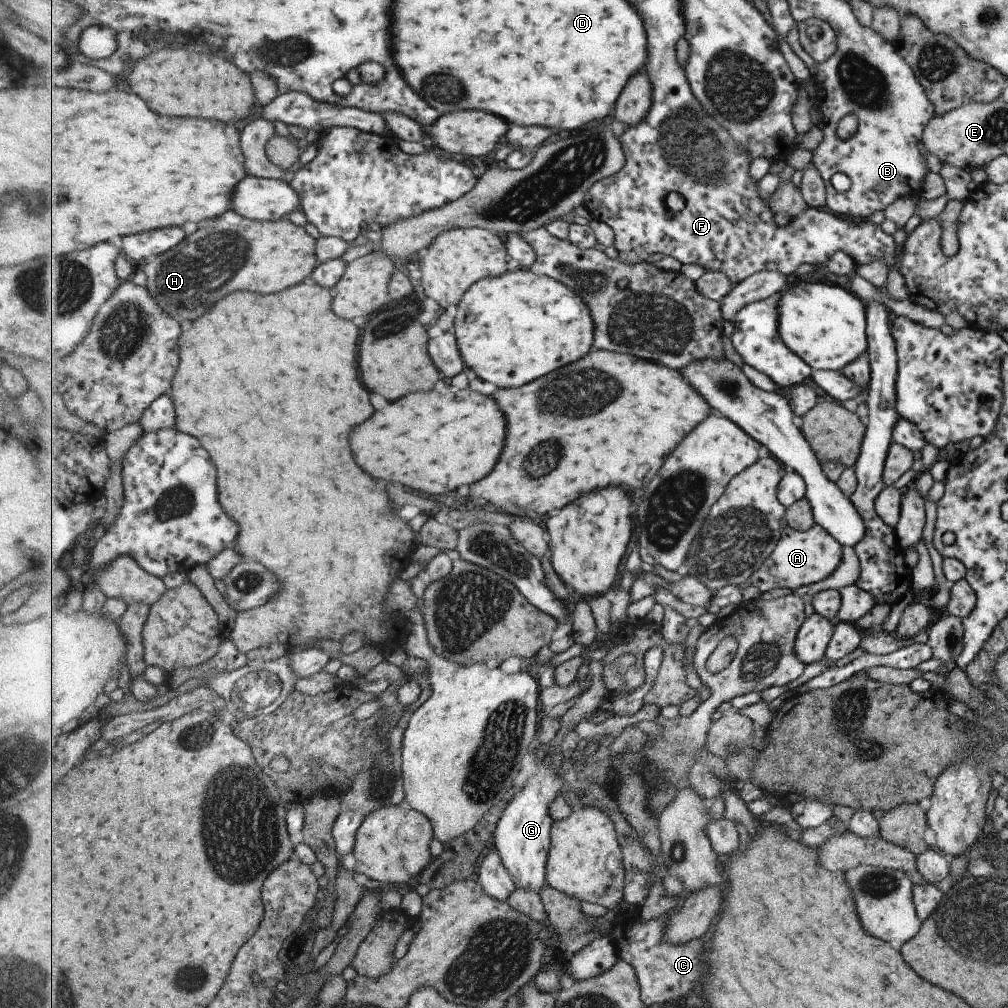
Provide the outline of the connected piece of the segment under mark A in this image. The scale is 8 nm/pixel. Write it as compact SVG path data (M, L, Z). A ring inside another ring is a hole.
M817 523L808 531L799 531L789 524L785 526L783 536L779 538L779 544L775 552L765 560L763 566L752 576L749 584L755 586L763 594L774 588L787 588L795 590L801 586L813 584L827 578L841 560L842 546Z

